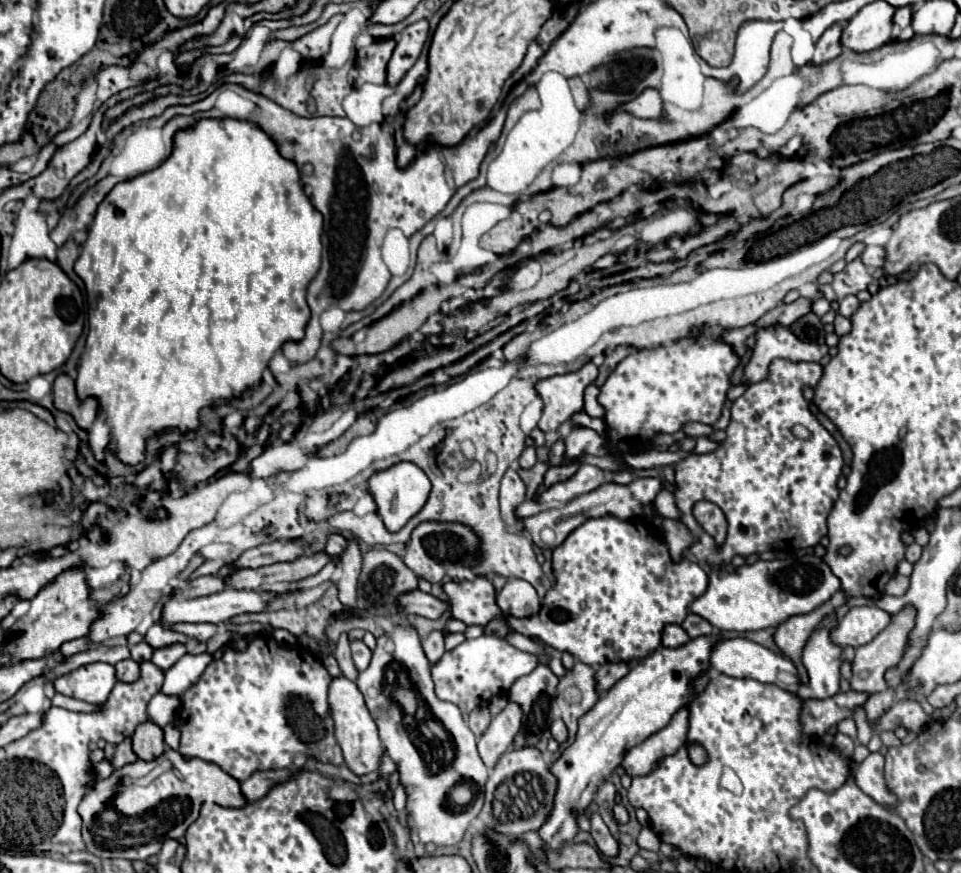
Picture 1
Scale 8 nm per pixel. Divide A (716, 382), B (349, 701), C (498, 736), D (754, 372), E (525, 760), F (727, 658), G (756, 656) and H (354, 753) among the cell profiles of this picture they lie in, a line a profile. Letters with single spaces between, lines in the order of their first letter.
A
B H
C
D
E
F G

